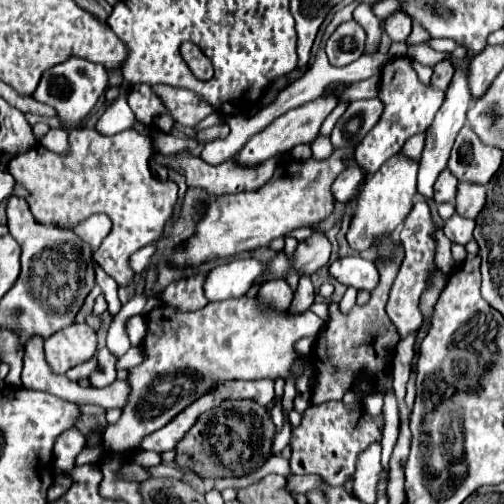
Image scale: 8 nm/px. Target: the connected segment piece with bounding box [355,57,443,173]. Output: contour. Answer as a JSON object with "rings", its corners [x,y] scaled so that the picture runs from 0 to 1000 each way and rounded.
{"rings":[[[804,113],[776,117],[764,129],[752,192],[764,204],[764,220],[760,220],[756,236],[748,240],[748,248],[724,268],[724,276],[708,288],[708,300],[704,300],[708,327],[716,335],[724,335],[728,343],[744,343],[772,312],[780,312],[796,300],[796,292],[804,288],[804,280],[812,272],[843,260],[859,244],[859,232],[879,204],[879,181],[839,169],[831,161],[823,137],[812,129],[812,121]]]}

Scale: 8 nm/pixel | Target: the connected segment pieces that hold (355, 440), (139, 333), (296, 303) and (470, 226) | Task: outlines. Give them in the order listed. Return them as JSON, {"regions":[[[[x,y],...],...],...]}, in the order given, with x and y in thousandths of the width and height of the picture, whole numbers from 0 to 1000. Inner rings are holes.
{"regions":[[[[649,796],[617,804],[597,843],[577,859],[577,938],[581,942],[633,942],[641,958],[669,966],[700,950],[704,919],[716,895],[760,867],[760,823],[736,827],[720,808],[692,815],[681,796]]],[[[270,625],[252,639],[252,665],[256,665],[256,677],[264,688],[276,688],[280,669],[288,667],[290,647],[290,631],[282,625]]],[[[613,548],[593,554],[591,573],[583,583],[573,621],[599,621],[615,611],[623,599],[625,573]]],[[[899,427],[895,435],[883,438],[879,462],[891,478],[911,482],[911,486],[927,486],[938,474],[938,454],[942,454],[942,438],[938,435],[923,435],[915,427]]]]}

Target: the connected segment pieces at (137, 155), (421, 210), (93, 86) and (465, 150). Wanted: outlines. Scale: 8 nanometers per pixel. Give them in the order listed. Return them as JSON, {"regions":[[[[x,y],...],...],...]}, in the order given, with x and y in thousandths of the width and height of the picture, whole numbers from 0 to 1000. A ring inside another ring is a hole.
{"regions":[[[[149,256],[137,264],[137,292],[137,308],[113,308],[81,288],[69,288],[58,300],[26,312],[14,327],[18,343],[30,355],[30,375],[22,387],[50,395],[73,438],[89,446],[113,446],[125,454],[141,454],[188,423],[216,427],[216,435],[224,438],[224,454],[185,510],[192,526],[232,558],[232,565],[252,569],[268,558],[268,538],[256,530],[256,510],[272,494],[300,486],[323,470],[327,442],[339,438],[343,411],[351,407],[351,367],[319,363],[315,351],[304,347],[304,339],[296,335],[296,312],[304,308],[300,272],[276,268],[268,260],[244,260],[220,272],[204,272],[188,256]]],[[[827,395],[815,423],[808,427],[808,435],[800,442],[796,462],[792,462],[792,474],[796,474],[796,482],[804,490],[804,514],[800,514],[792,546],[788,546],[780,569],[776,569],[772,597],[768,597],[768,609],[764,609],[772,633],[788,649],[788,661],[792,661],[796,673],[804,673],[819,657],[827,657],[835,649],[835,637],[839,637],[839,625],[831,617],[831,597],[835,597],[839,577],[855,565],[859,542],[867,538],[867,526],[863,526],[863,494],[867,494],[863,458],[867,458],[867,450],[863,450],[863,442],[855,435],[851,407],[843,399],[835,399],[835,395]]],[[[145,117],[145,121],[129,121],[125,129],[109,129],[105,137],[97,137],[97,145],[81,153],[77,173],[69,177],[65,192],[81,204],[101,208],[113,220],[113,228],[129,240],[129,248],[157,248],[157,240],[188,212],[192,196],[204,188],[212,169],[216,169],[216,149],[204,129]]],[[[919,252],[903,276],[887,335],[911,359],[935,359],[966,367],[994,327],[998,300],[986,292],[958,288],[935,252]]]]}

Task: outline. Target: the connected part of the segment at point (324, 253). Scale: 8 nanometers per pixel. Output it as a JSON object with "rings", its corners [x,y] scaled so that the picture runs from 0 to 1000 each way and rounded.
{"rings":[[[621,462],[609,478],[597,478],[585,498],[585,534],[593,546],[621,546],[633,530],[649,526],[657,510],[657,478],[645,462]]]}

